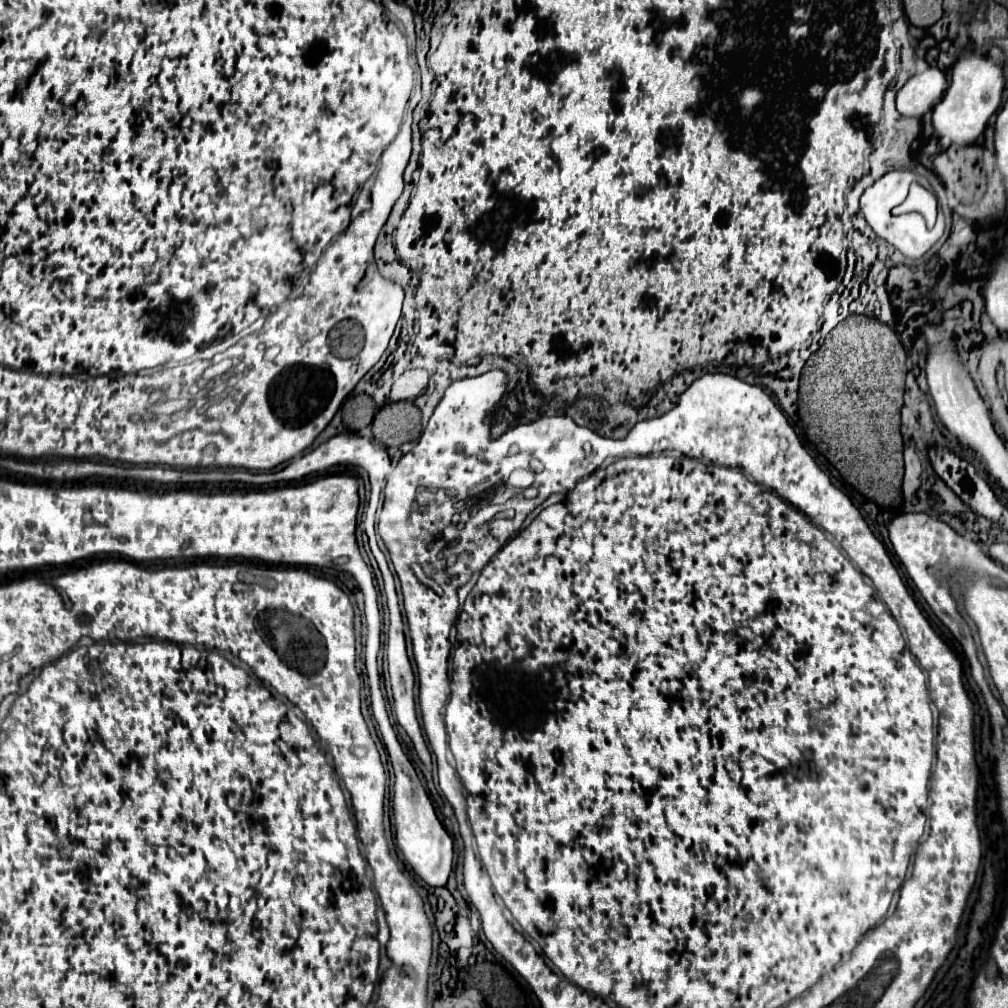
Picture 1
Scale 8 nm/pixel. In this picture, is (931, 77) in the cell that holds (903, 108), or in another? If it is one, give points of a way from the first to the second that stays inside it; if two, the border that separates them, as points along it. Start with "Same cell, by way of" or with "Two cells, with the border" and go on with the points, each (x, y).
Same cell, by way of (923, 97)

